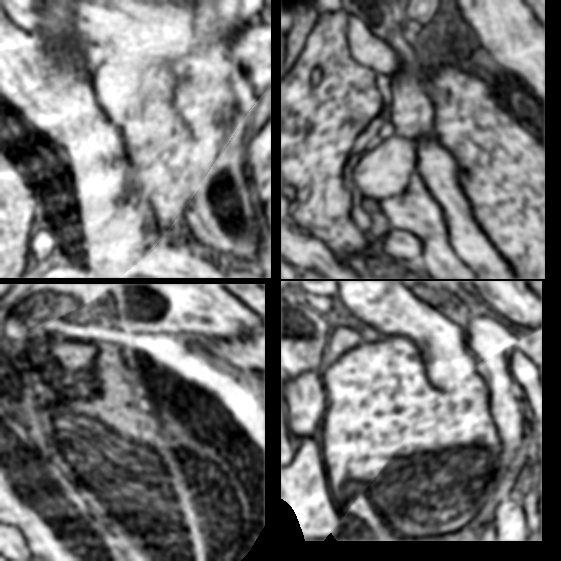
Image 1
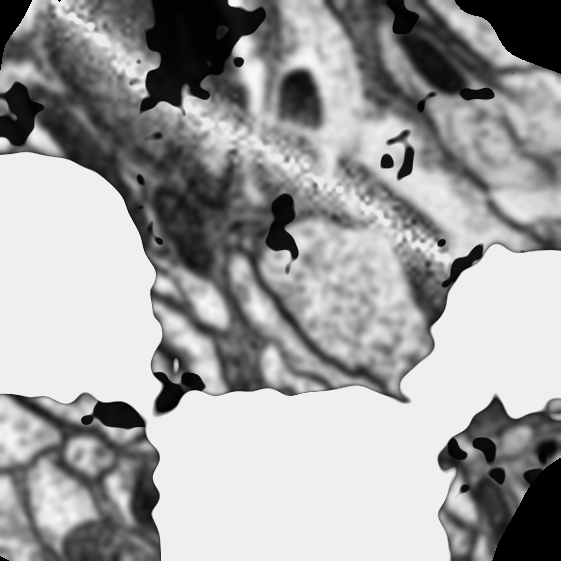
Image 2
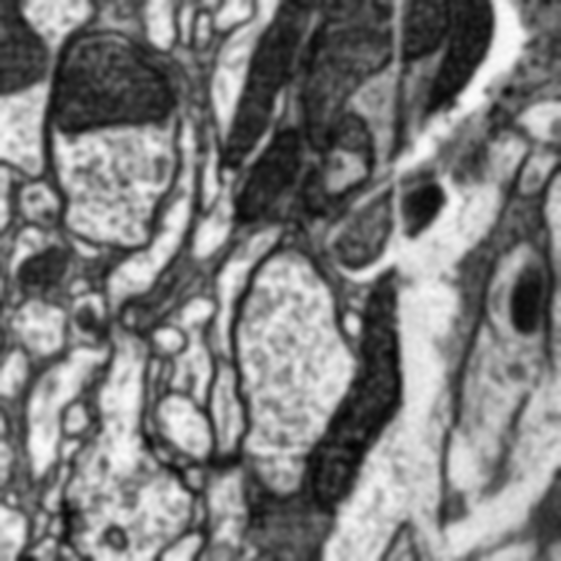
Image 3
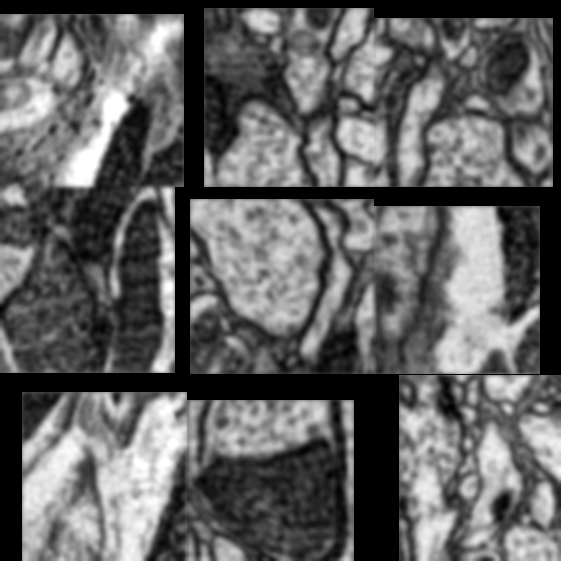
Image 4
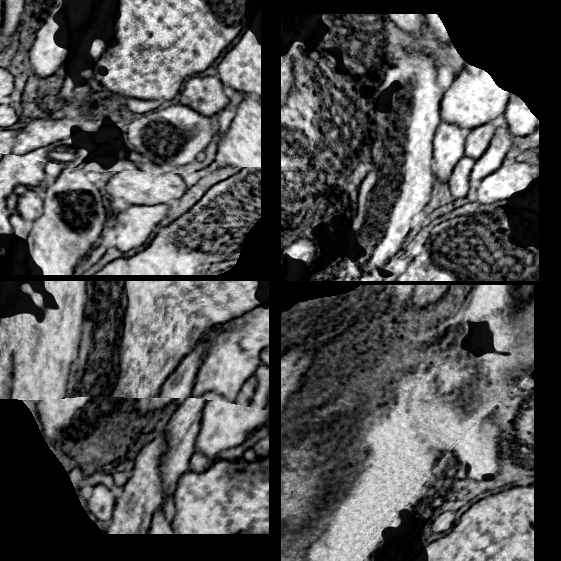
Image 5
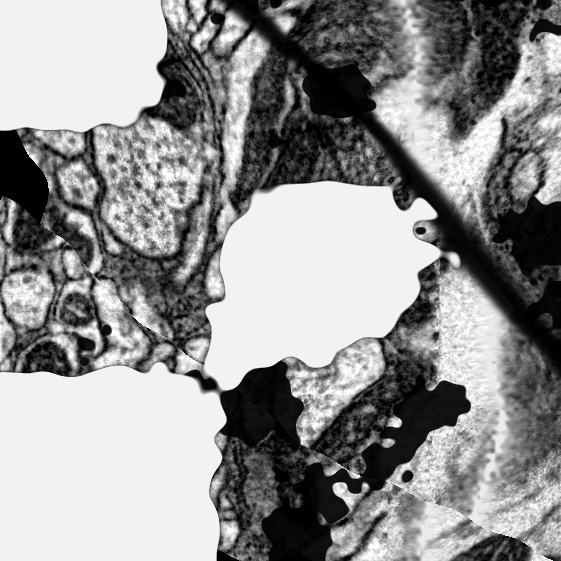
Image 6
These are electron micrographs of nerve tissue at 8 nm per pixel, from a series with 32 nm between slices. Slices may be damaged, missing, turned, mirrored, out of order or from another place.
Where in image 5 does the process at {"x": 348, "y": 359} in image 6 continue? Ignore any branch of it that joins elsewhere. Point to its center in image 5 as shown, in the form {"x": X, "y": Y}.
{"x": 500, "y": 553}

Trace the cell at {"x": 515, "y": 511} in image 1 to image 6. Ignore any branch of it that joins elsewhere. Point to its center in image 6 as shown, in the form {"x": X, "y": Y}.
{"x": 170, "y": 1}

